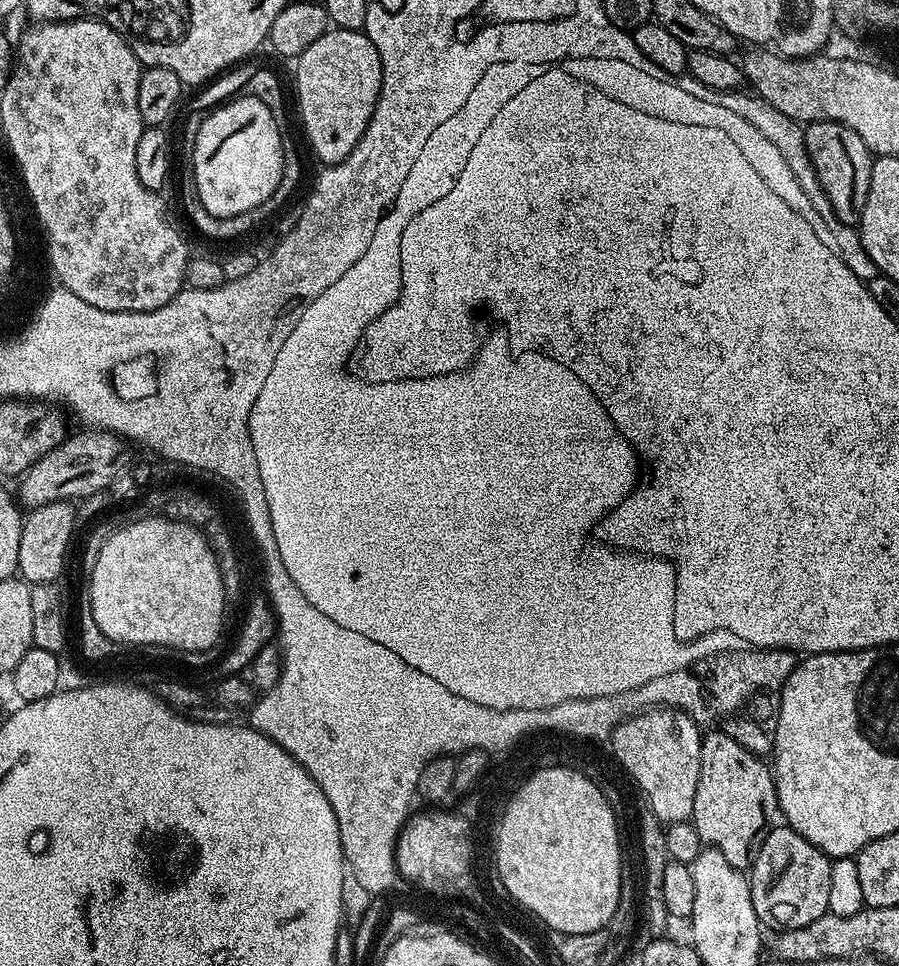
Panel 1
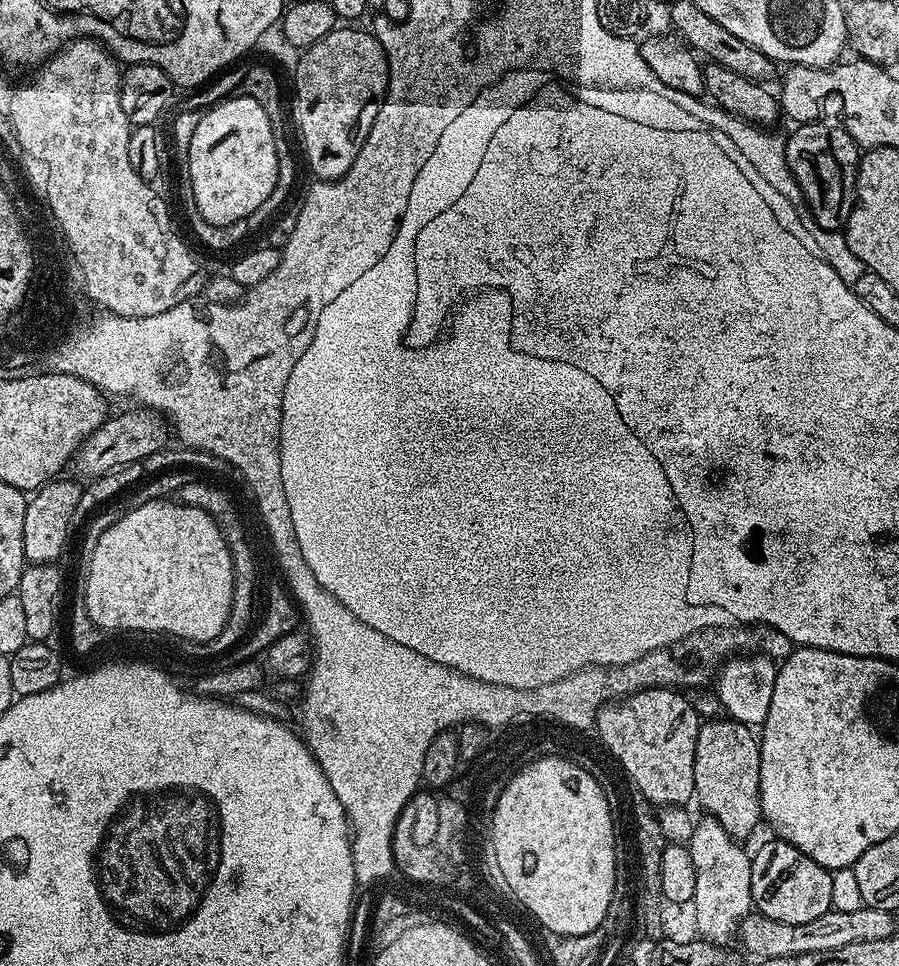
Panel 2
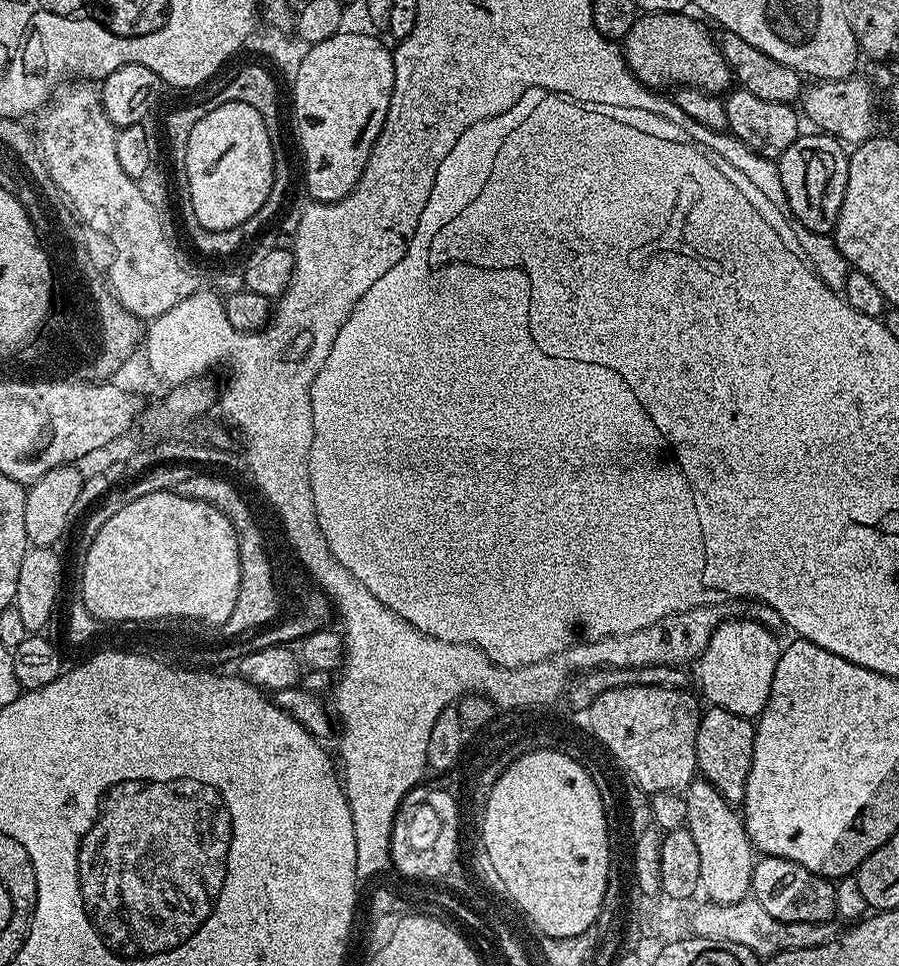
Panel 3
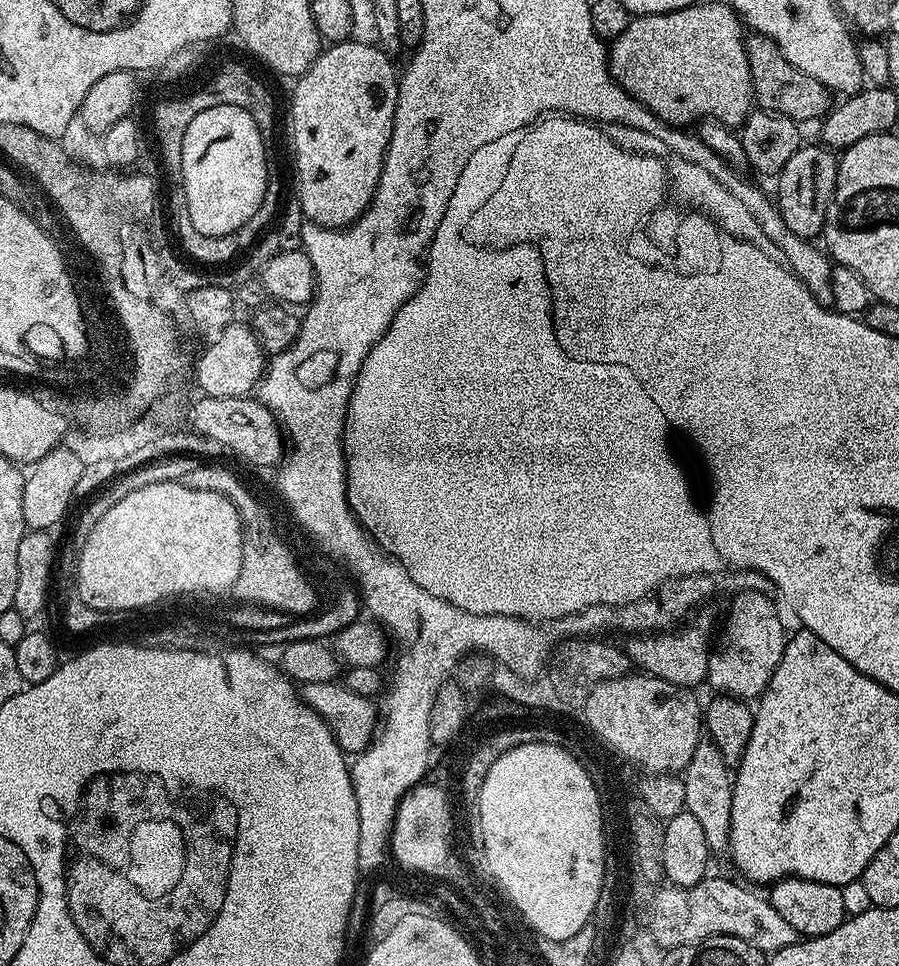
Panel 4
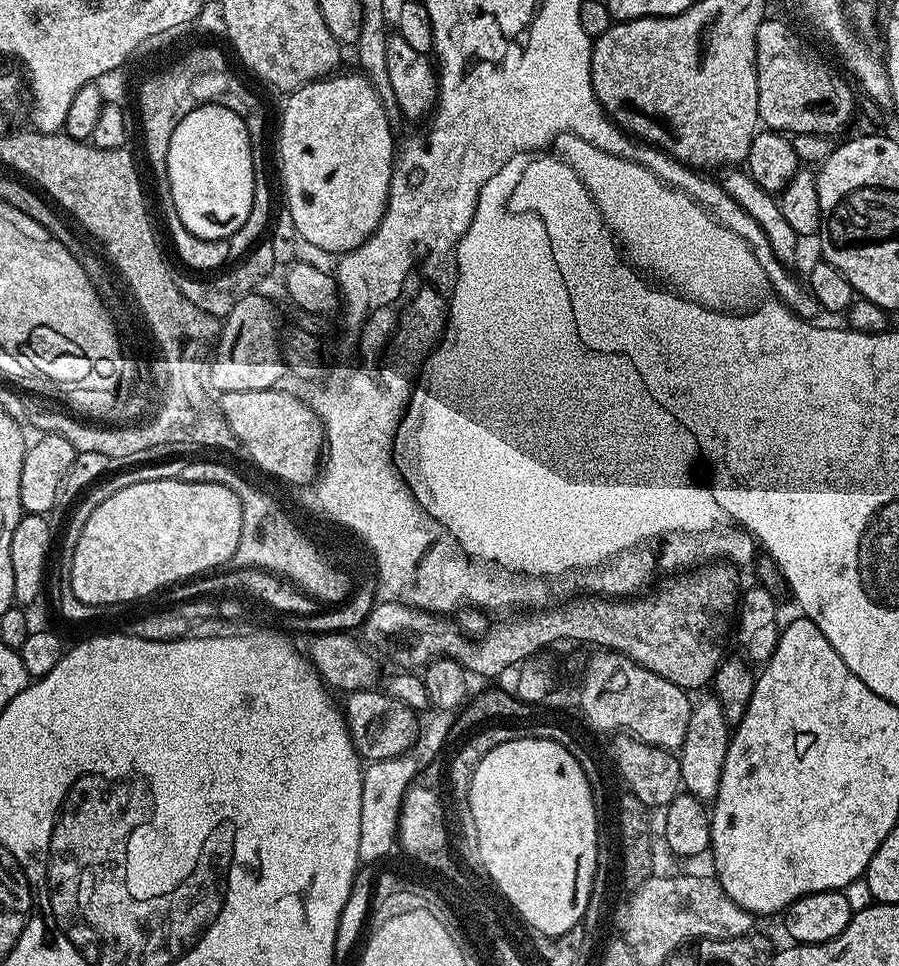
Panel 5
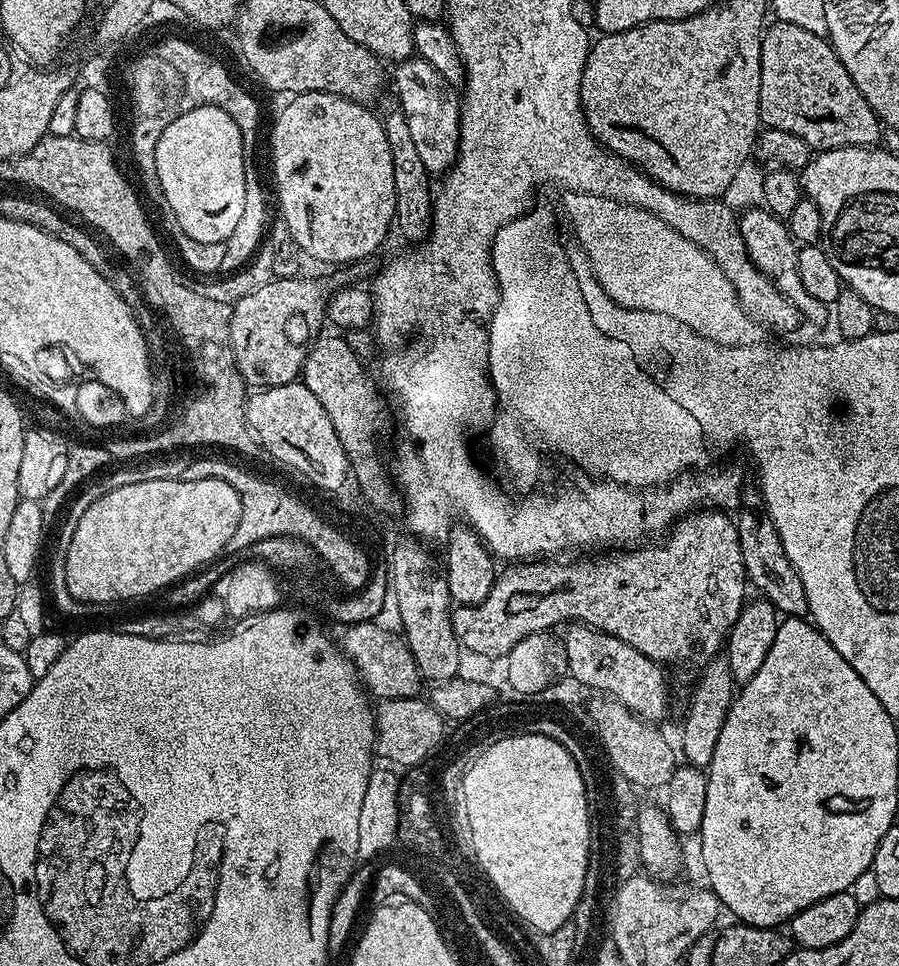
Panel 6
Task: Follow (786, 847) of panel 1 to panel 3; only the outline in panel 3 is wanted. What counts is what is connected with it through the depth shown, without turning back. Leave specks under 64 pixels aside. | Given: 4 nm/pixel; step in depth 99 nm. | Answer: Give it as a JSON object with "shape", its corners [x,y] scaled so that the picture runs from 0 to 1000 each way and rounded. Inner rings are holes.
{"shape":[[[846,885],[838,896],[835,931],[852,942],[852,946],[870,954],[914,954],[930,948],[928,925],[930,916],[922,908],[911,907],[888,892],[874,888]]]}

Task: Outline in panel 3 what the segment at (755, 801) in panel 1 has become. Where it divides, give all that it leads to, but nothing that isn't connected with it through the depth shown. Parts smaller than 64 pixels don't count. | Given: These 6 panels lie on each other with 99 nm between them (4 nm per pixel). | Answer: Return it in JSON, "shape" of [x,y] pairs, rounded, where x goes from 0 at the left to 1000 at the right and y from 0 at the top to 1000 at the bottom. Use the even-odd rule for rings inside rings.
{"shape":[[[788,731],[782,734],[774,765],[774,794],[778,802],[815,834],[826,833],[828,830],[830,805],[834,801],[834,789],[839,781],[840,759],[835,744],[819,741],[799,732]]]}

